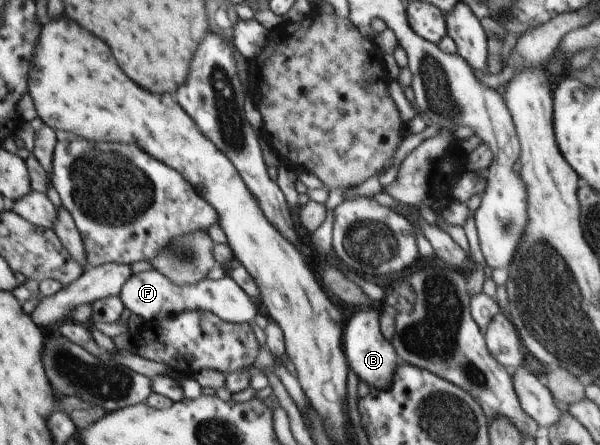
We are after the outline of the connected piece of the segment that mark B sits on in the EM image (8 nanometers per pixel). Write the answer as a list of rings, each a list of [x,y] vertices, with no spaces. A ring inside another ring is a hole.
[[[365,307],[367,310],[357,312],[351,322],[345,328],[343,336],[343,348],[345,356],[353,368],[353,372],[367,384],[371,389],[386,391],[397,379],[395,371],[398,370],[400,358],[396,350],[391,346],[380,329],[380,310],[379,308]],[[373,308],[373,310],[371,310]]]

